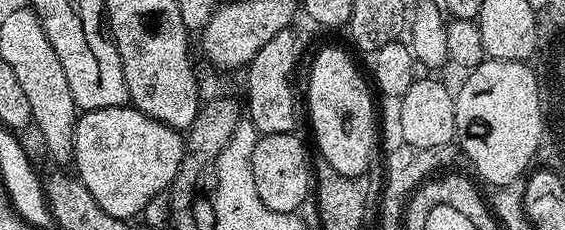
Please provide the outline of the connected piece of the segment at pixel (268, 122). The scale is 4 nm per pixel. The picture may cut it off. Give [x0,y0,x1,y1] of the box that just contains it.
[245,29,297,135]

